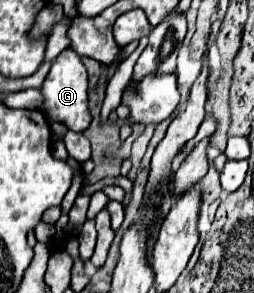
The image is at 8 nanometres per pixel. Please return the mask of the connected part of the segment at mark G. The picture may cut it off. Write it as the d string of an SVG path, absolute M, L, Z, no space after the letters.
M66 49L54 59L52 69L42 85L42 95L44 95L42 113L46 113L48 121L62 123L76 133L82 133L84 129L88 129L92 121L92 115L88 109L88 77L86 77L86 67L80 61L78 53L74 53L72 49Z

